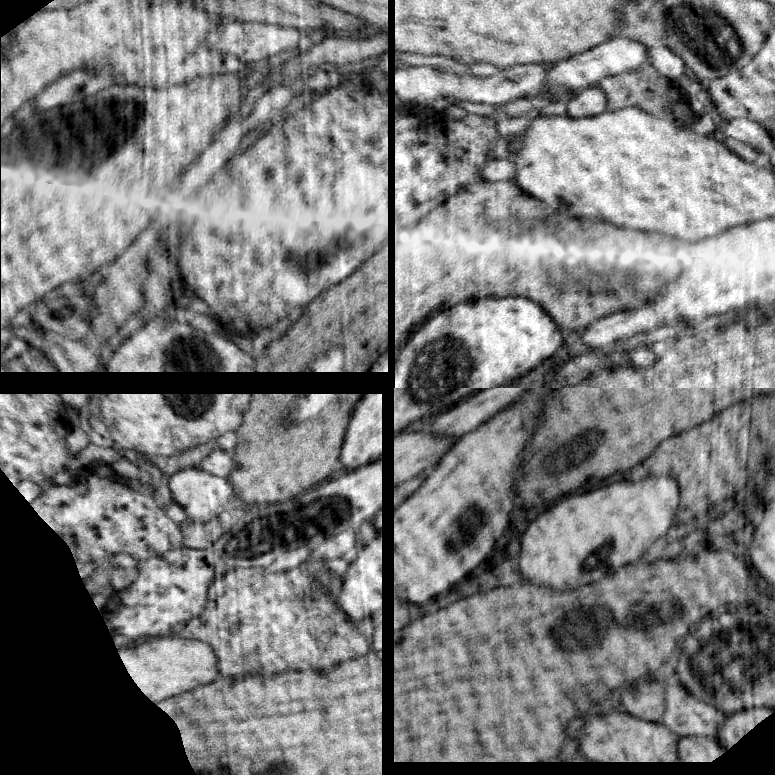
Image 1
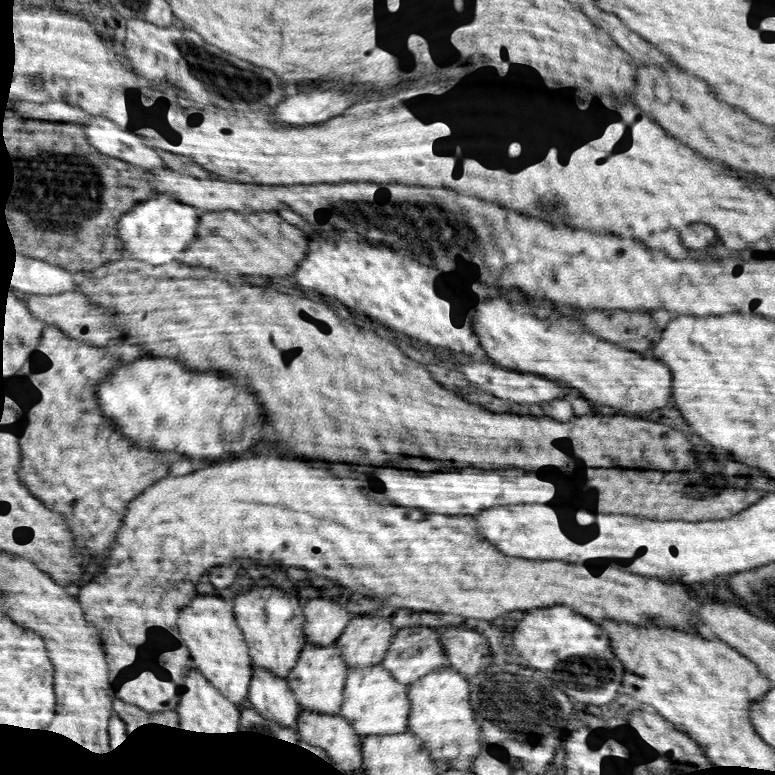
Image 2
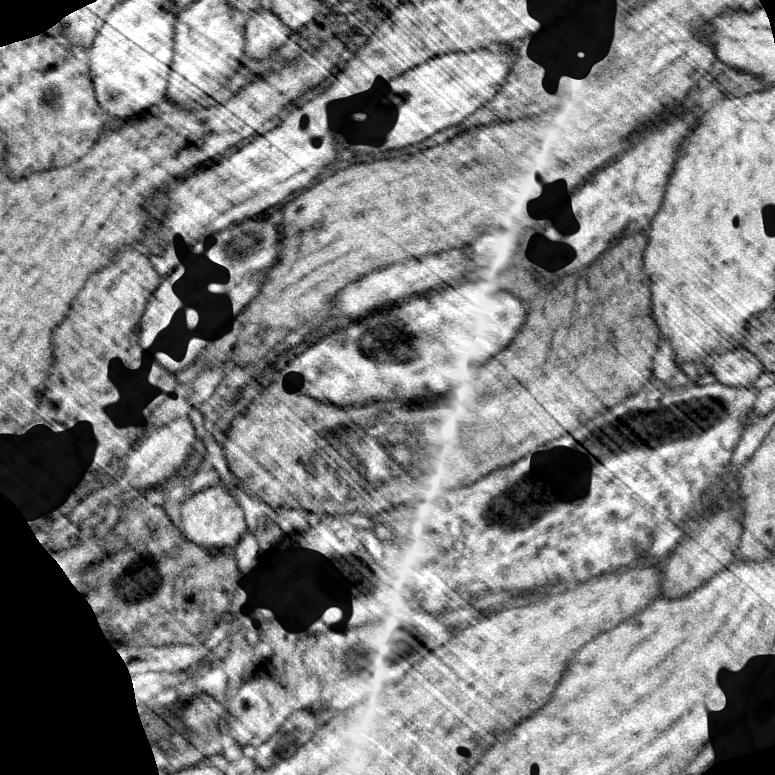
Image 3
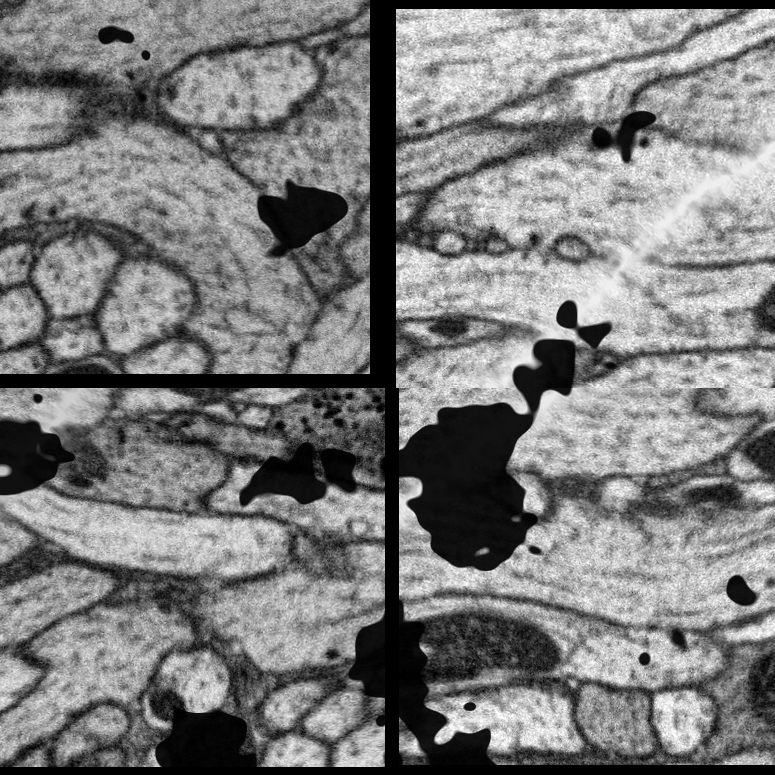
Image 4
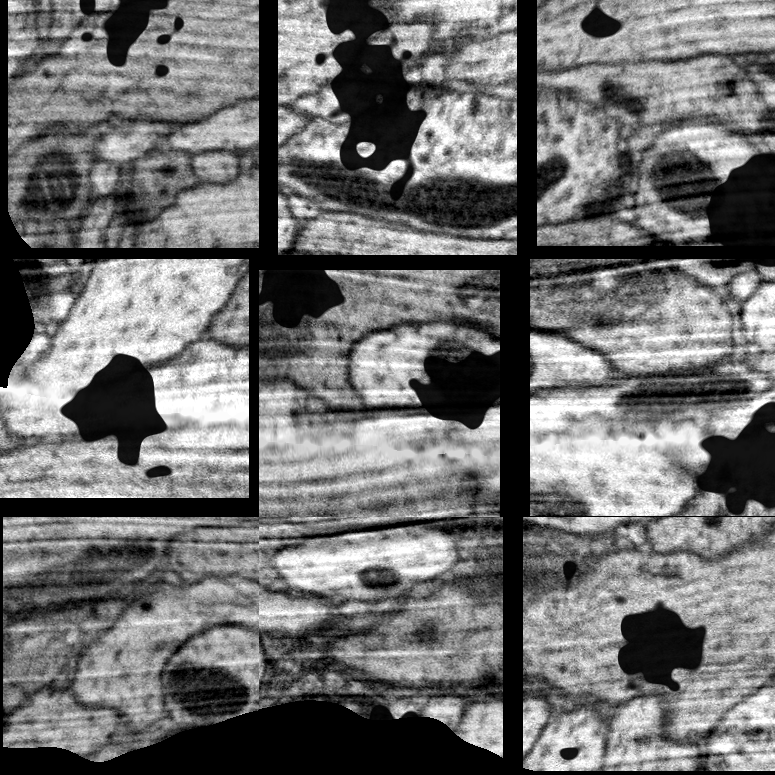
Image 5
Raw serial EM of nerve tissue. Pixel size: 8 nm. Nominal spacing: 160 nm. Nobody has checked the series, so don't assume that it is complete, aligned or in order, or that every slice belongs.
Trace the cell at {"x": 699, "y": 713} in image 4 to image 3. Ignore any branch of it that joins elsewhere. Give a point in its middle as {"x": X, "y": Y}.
{"x": 212, "y": 517}

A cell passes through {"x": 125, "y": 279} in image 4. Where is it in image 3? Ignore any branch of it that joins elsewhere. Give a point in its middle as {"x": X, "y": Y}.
{"x": 130, "y": 56}

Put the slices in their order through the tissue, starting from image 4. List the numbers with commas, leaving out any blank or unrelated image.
4, 2, 3, 5, 1

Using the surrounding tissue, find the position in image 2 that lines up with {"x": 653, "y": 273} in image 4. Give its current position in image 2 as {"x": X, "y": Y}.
{"x": 590, "y": 234}

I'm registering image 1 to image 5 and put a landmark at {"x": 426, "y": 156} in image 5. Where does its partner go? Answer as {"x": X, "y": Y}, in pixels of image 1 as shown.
{"x": 366, "y": 150}

